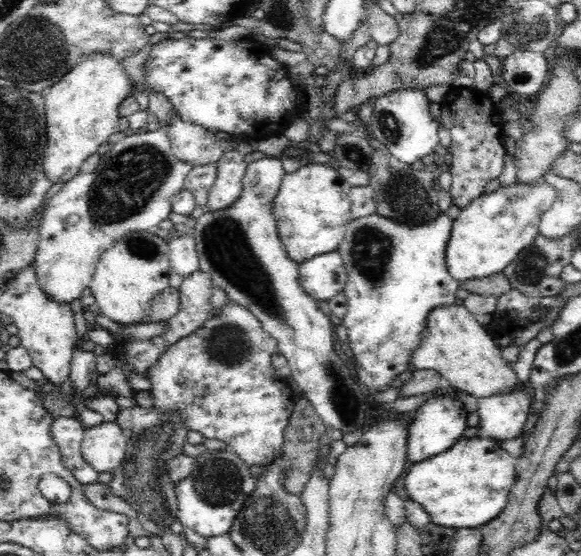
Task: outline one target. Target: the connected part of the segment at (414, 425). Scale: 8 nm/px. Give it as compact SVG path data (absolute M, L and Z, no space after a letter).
M452 395L433 397L416 411L415 417L409 422L407 437L406 454L410 465L447 451L447 448L464 437L463 430L468 427L467 416L469 413L465 411L460 398Z

